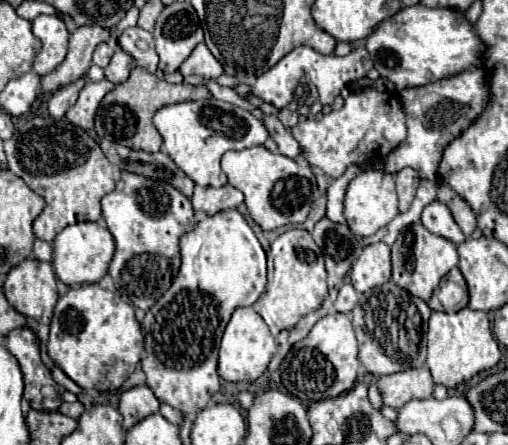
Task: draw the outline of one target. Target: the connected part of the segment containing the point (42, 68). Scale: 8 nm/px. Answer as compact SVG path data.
M37 16L31 24L33 34L43 42L43 50L35 56L33 70L43 76L53 72L65 60L69 30L57 16Z

